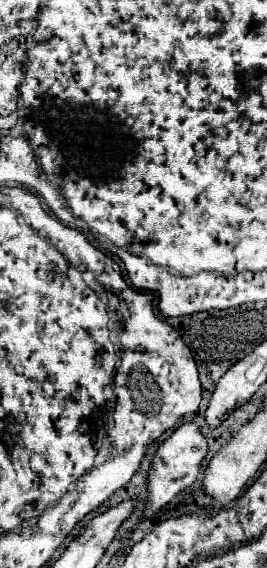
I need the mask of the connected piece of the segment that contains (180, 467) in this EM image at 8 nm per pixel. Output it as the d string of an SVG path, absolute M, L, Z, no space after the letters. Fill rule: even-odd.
M195 423L181 425L171 437L167 437L159 445L157 453L151 459L151 469L149 469L149 475L147 475L149 501L143 507L143 517L145 519L153 517L159 509L163 509L179 491L183 491L185 487L193 485L205 455L207 455L207 441L205 441L205 437L201 435L201 431L199 431L199 427Z

